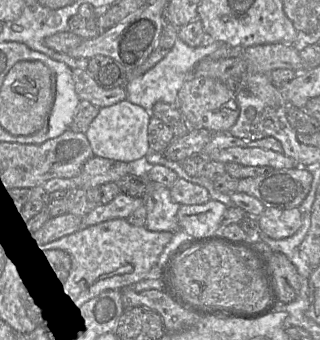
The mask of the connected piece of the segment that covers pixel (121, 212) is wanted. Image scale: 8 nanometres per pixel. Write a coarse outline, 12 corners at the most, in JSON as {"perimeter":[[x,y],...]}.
{"perimeter":[[120,193],[82,218],[82,227],[127,219],[143,199]]}

